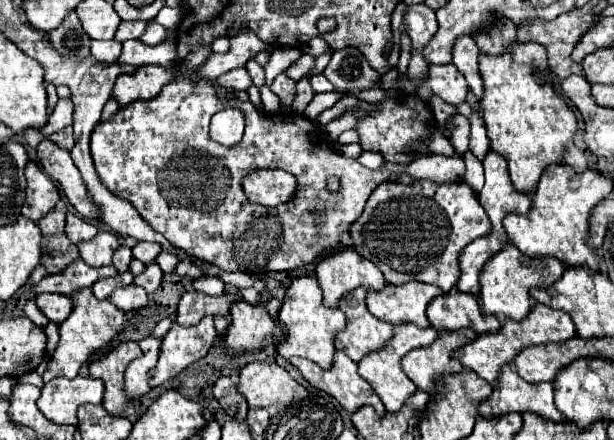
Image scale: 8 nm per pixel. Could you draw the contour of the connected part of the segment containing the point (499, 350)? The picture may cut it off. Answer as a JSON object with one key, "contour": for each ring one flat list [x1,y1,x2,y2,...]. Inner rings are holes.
{"contour":[[539,303,533,305,531,309,533,311,529,311,529,315,525,319,521,319,521,321,507,319,497,333,477,335,471,343,467,343,465,347,459,347,457,353,453,353,453,355,461,361,461,365,465,369,473,369,481,379,485,379,491,385,495,385,501,367,507,365,507,363,511,363,515,359,515,355,523,347,529,347,529,345,545,345,545,343,551,343,551,341,553,343,559,343,559,341,567,341,567,339,575,337,573,319,567,313,549,309,547,305,539,305]]}

